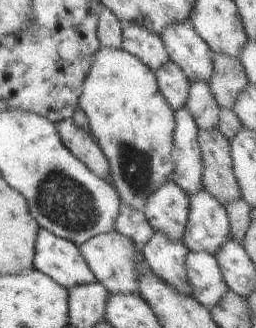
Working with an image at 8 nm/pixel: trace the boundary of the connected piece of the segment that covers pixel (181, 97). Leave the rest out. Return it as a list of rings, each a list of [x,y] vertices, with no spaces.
[[[172,60],[164,63],[156,73],[153,73],[160,93],[172,108],[182,109],[188,101],[189,79],[186,74]]]

